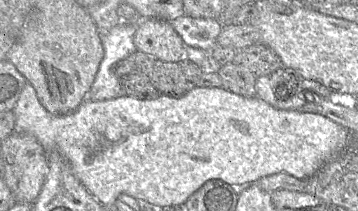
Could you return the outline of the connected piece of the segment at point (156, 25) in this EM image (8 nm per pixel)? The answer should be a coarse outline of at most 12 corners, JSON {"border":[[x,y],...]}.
{"border":[[143,19],[137,51],[164,62],[185,58],[171,22]]}

